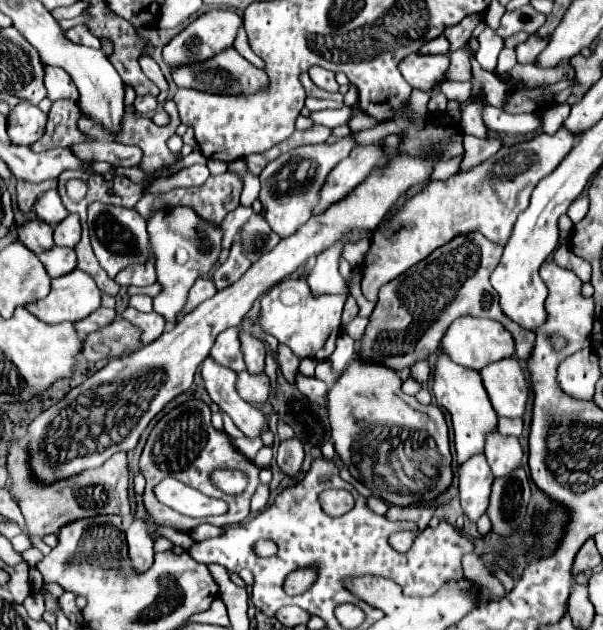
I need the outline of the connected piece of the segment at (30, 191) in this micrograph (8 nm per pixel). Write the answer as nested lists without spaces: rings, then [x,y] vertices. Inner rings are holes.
[[[57,179],[45,181],[45,183],[25,183],[25,181],[17,181],[17,203],[21,211],[29,211],[37,199],[39,193],[47,191],[47,189],[57,189]]]

